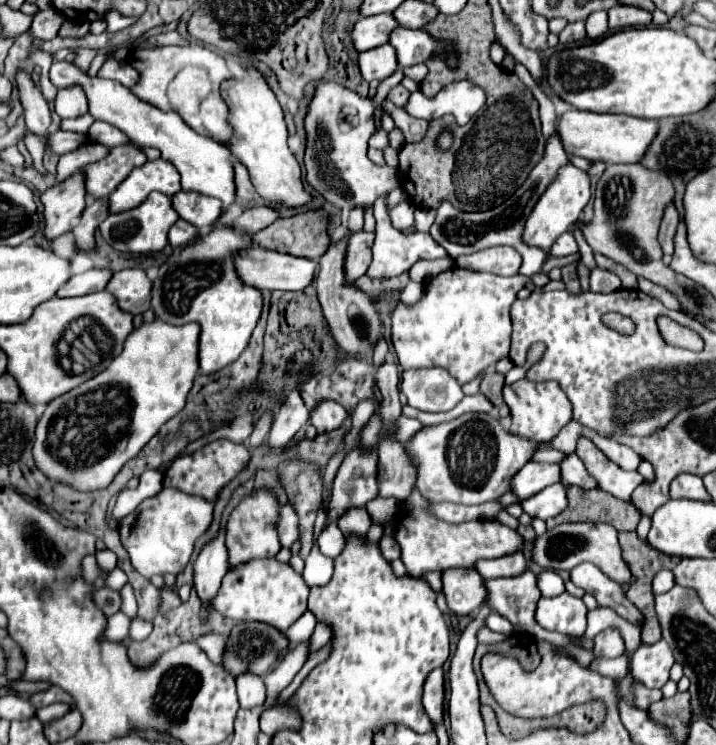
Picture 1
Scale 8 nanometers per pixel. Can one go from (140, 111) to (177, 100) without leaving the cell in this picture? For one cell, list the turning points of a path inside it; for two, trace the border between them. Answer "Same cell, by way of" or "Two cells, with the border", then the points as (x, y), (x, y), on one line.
Two cells, with the border (131, 89), (131, 92), (137, 98), (156, 106), (159, 110), (176, 112), (195, 132), (198, 132), (201, 136), (208, 136), (214, 141)

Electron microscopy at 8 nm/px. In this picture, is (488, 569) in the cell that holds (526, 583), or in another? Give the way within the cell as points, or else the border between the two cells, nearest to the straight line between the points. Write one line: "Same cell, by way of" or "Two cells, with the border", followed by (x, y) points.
Two cells, with the border (485, 580), (520, 576), (521, 574), (523, 574), (523, 572), (525, 572), (525, 570), (528, 569)

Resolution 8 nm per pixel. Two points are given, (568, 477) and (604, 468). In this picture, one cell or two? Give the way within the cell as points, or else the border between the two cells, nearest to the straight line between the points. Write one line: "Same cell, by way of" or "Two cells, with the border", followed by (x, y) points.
Two cells, with the border (574, 453), (579, 455), (586, 469), (598, 479), (600, 488)

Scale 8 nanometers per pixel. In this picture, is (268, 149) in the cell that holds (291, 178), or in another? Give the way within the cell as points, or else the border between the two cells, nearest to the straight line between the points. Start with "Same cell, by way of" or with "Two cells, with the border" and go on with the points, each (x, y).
Same cell, by way of (281, 164)

